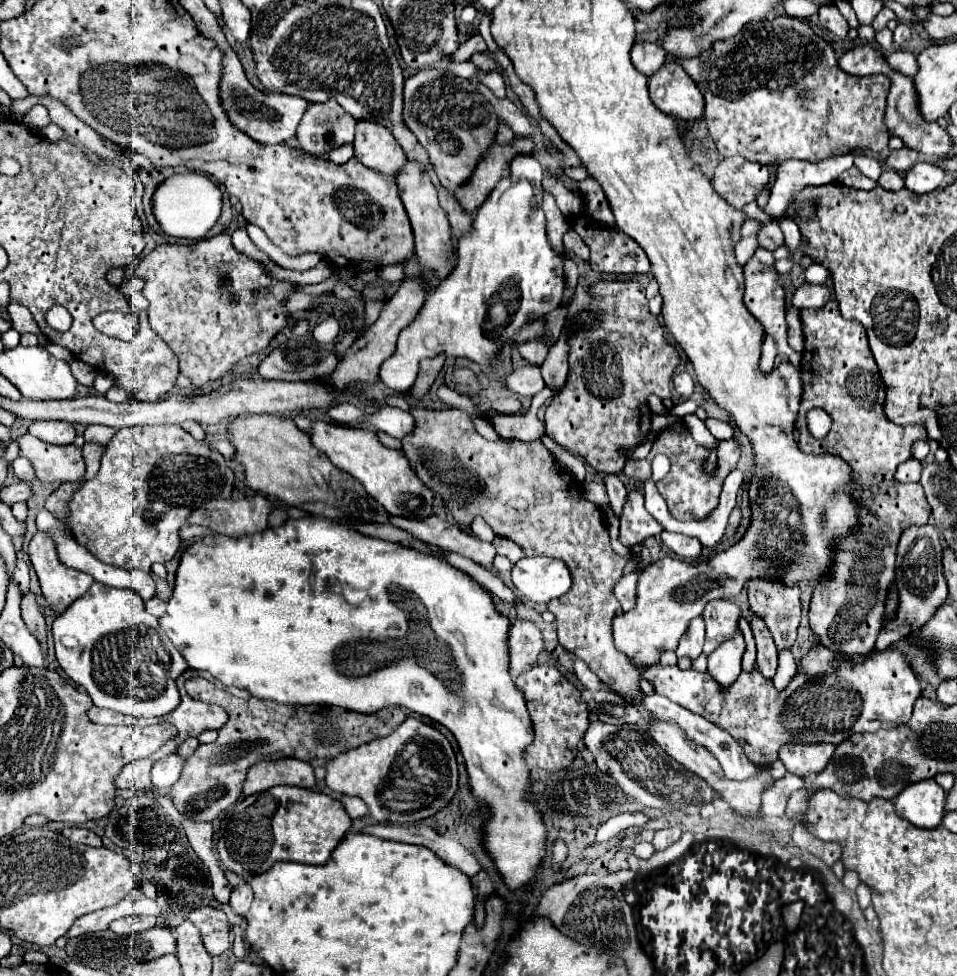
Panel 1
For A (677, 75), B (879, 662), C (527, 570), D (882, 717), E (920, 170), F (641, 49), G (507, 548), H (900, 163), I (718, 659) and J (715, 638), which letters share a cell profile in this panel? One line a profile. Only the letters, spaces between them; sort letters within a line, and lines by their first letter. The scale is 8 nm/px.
A
B D
C
E
F
G
H
I
J

